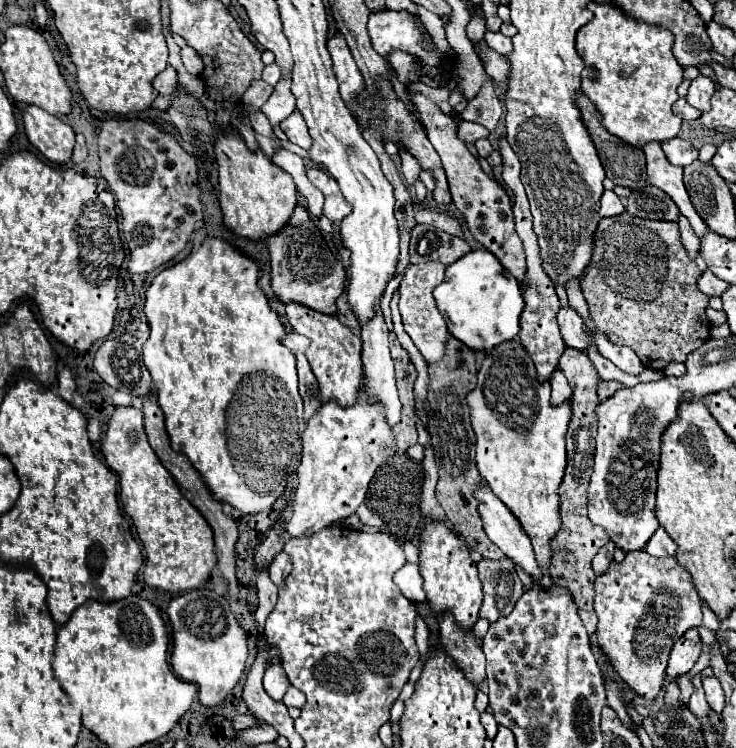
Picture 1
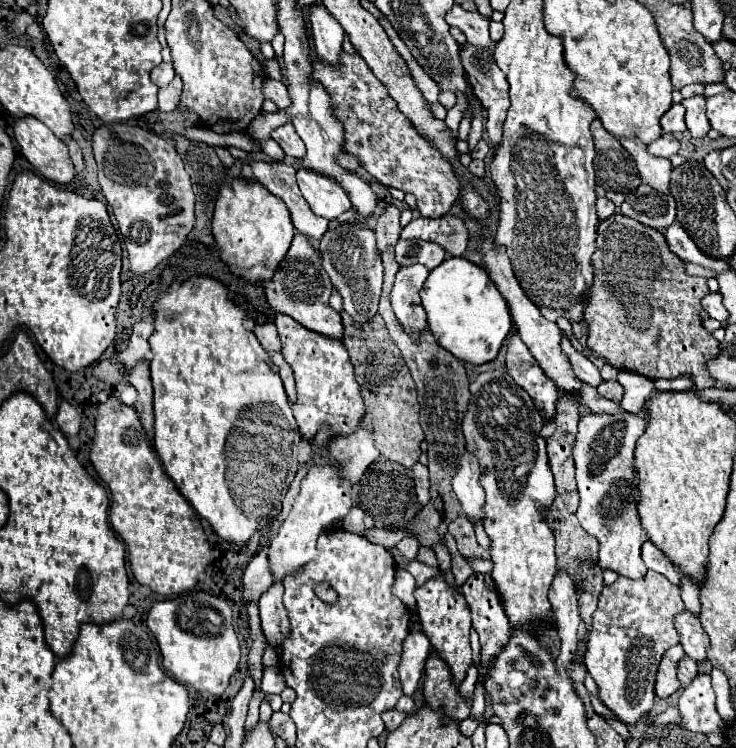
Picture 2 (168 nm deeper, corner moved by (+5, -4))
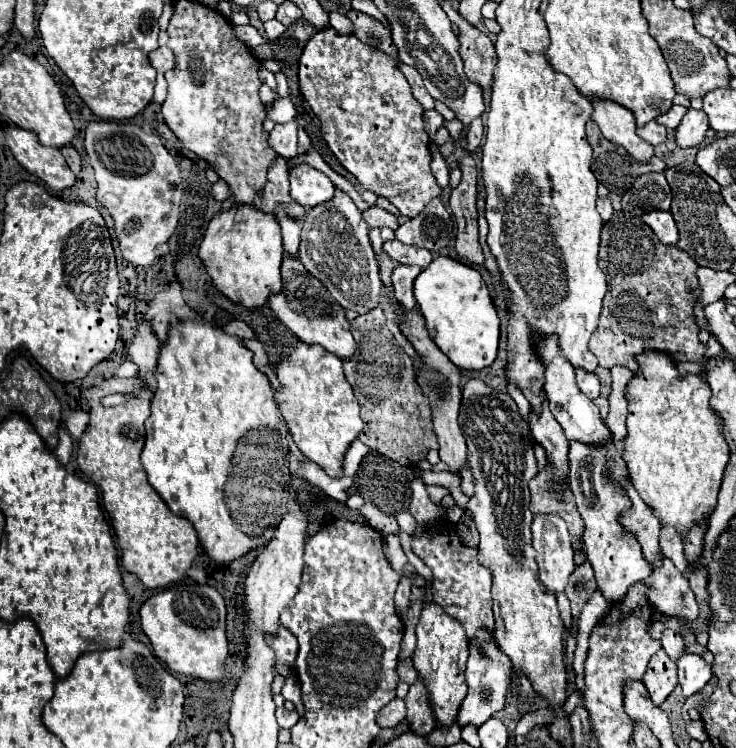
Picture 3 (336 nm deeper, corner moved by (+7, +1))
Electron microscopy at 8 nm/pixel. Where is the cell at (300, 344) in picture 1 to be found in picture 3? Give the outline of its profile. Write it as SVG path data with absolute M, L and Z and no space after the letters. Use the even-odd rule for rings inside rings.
M232 320L232 322L228 322L226 326L222 326L222 330L226 332L226 334L232 334L232 336L236 336L236 338L254 338L254 332L252 332L252 328L246 324L246 322L242 322L242 320Z

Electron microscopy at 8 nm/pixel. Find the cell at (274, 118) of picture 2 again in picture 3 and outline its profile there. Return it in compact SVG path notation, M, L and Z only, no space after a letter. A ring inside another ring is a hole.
M276 98L276 102L274 102L272 110L268 112L268 116L274 122L284 124L284 122L290 122L290 120L296 118L296 108L294 108L294 104L292 104L290 98Z

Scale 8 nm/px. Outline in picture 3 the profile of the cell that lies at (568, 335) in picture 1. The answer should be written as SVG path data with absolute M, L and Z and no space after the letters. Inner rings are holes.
M576 370L576 384L580 388L580 392L584 392L590 400L600 396L600 382L596 378L596 374L588 374L584 370Z

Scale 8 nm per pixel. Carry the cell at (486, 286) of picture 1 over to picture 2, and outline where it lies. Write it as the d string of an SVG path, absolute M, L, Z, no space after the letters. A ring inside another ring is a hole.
M450 257L430 271L422 289L422 305L428 313L430 331L438 343L460 361L472 365L492 361L506 335L512 331L512 317L506 299L480 265L462 257Z

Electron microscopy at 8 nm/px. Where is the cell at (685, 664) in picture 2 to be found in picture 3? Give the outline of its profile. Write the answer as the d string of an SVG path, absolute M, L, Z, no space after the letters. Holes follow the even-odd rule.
M666 630L664 634L662 634L662 648L666 650L666 654L676 662L682 654L684 654L684 640L682 640L682 636L678 634L678 632L674 632L674 630Z

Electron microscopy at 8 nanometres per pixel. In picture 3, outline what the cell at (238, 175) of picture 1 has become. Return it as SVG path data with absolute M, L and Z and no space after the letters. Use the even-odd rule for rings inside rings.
M238 204L218 212L206 228L198 258L210 274L216 290L228 300L242 304L246 310L262 310L268 304L268 298L282 288L280 264L284 248L280 226L272 214L264 214L254 206Z

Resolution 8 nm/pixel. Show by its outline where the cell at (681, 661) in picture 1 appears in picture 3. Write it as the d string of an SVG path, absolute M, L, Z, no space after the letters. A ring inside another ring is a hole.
M664 650L656 652L656 656L652 656L646 674L642 678L642 684L648 690L648 696L652 698L652 702L656 706L660 706L668 694L676 688L678 684L678 676L676 676L676 664L668 658L668 654Z

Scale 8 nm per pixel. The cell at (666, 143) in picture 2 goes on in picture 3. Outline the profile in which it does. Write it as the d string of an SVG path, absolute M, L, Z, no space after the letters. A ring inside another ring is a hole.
M648 122L648 124L640 126L640 128L636 128L636 132L638 132L638 136L642 140L646 140L652 146L656 146L656 144L666 140L666 128L662 128L658 122Z

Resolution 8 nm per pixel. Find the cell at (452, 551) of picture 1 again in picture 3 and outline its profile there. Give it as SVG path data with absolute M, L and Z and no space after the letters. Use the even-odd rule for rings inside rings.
M434 602L424 606L420 622L416 624L416 650L412 654L412 660L414 660L414 668L418 676L424 680L426 690L430 694L428 700L432 706L436 726L440 728L452 726L456 722L458 708L468 690L464 680L464 670L468 660L468 640L466 640L462 624L446 616L444 610L436 606Z

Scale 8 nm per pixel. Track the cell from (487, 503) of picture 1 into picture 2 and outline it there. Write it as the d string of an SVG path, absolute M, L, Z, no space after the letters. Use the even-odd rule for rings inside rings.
M464 453L460 457L458 473L452 479L452 487L458 501L462 503L464 513L472 519L472 523L482 525L482 505L486 503L486 495L478 483L478 475L480 475L478 461L470 453Z

